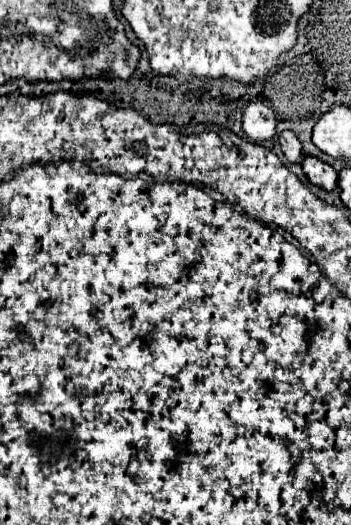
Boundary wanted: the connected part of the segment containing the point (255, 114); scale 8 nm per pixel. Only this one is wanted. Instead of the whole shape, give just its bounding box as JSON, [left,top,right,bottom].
[242,103,276,141]

